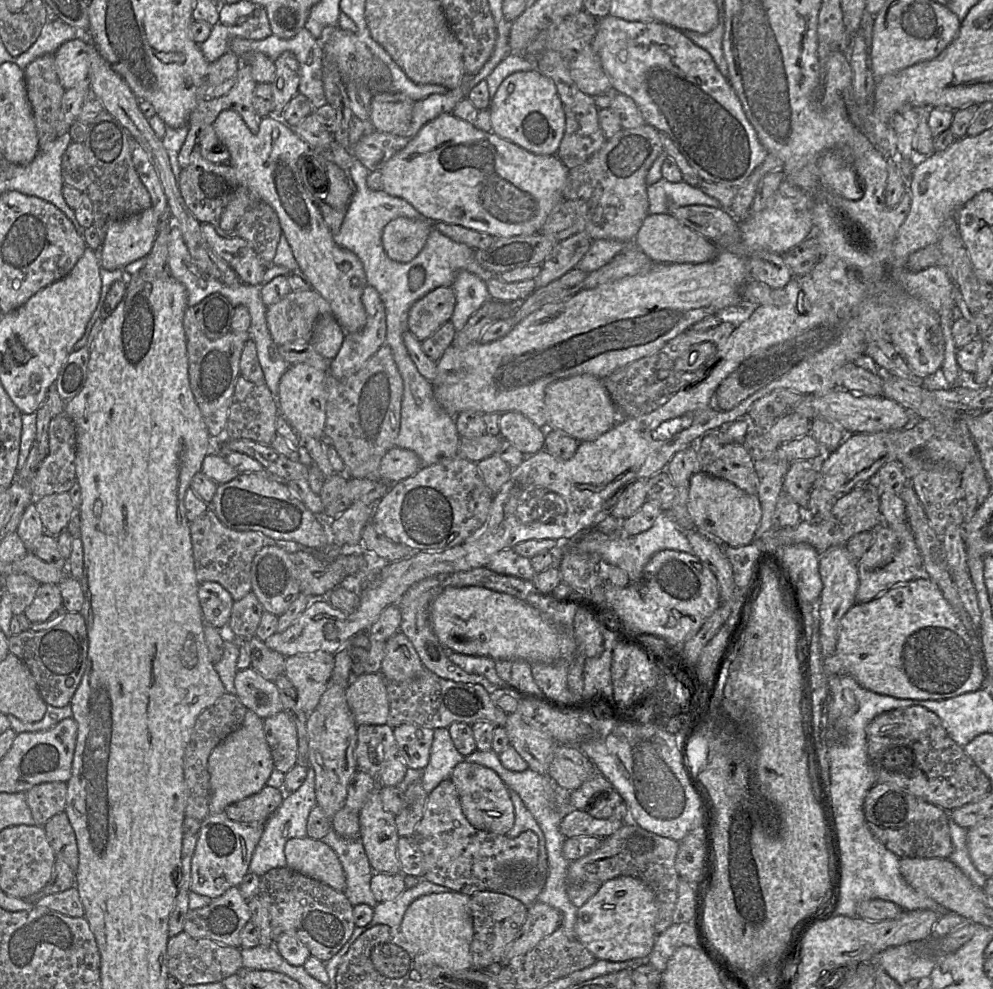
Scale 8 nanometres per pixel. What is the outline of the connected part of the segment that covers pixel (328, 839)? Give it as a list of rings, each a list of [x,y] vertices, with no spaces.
[[[331,829],[321,841],[331,847],[338,856],[346,878],[344,893],[350,903],[353,906],[367,904],[374,908],[378,903],[371,891],[371,878],[374,872],[360,836],[346,839]]]

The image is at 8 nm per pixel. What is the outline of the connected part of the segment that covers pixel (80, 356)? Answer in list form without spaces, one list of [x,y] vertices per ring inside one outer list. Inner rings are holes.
[[[84,346],[72,351],[61,367],[55,385],[64,403],[82,390],[87,379],[89,360],[89,349]]]

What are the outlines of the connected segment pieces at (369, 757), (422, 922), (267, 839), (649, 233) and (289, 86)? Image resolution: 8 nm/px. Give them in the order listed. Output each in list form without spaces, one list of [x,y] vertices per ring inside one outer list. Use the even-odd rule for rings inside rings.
[[[388,724],[357,726],[355,758],[358,769],[367,773],[377,787],[398,786],[408,769]]]
[[[459,892],[423,895],[409,905],[399,930],[413,946],[416,954],[423,954],[434,964],[450,971],[462,971],[472,967],[470,946],[473,938],[473,921],[470,896]]]
[[[309,767],[304,783],[294,792],[285,793],[282,804],[267,819],[264,831],[255,847],[249,864],[249,872],[261,877],[273,868],[286,867],[284,847],[292,838],[307,836],[307,819],[310,811],[317,804],[315,794],[315,772]]]
[[[648,214],[643,220],[634,244],[641,249],[653,262],[661,263],[703,263],[713,259],[719,248],[687,226],[680,223],[670,214]]]
[[[283,52],[275,61],[276,74],[272,86],[273,113],[281,116],[291,99],[299,93],[300,66],[295,55]]]

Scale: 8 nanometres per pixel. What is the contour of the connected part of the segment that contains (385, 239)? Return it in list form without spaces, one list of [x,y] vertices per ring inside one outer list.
[[[399,217],[383,229],[382,244],[387,256],[399,263],[413,260],[424,247],[433,223],[425,218]]]

